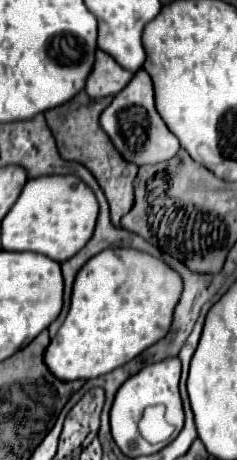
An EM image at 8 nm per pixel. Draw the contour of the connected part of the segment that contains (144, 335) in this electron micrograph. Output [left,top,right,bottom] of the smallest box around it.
[46,248,182,380]

